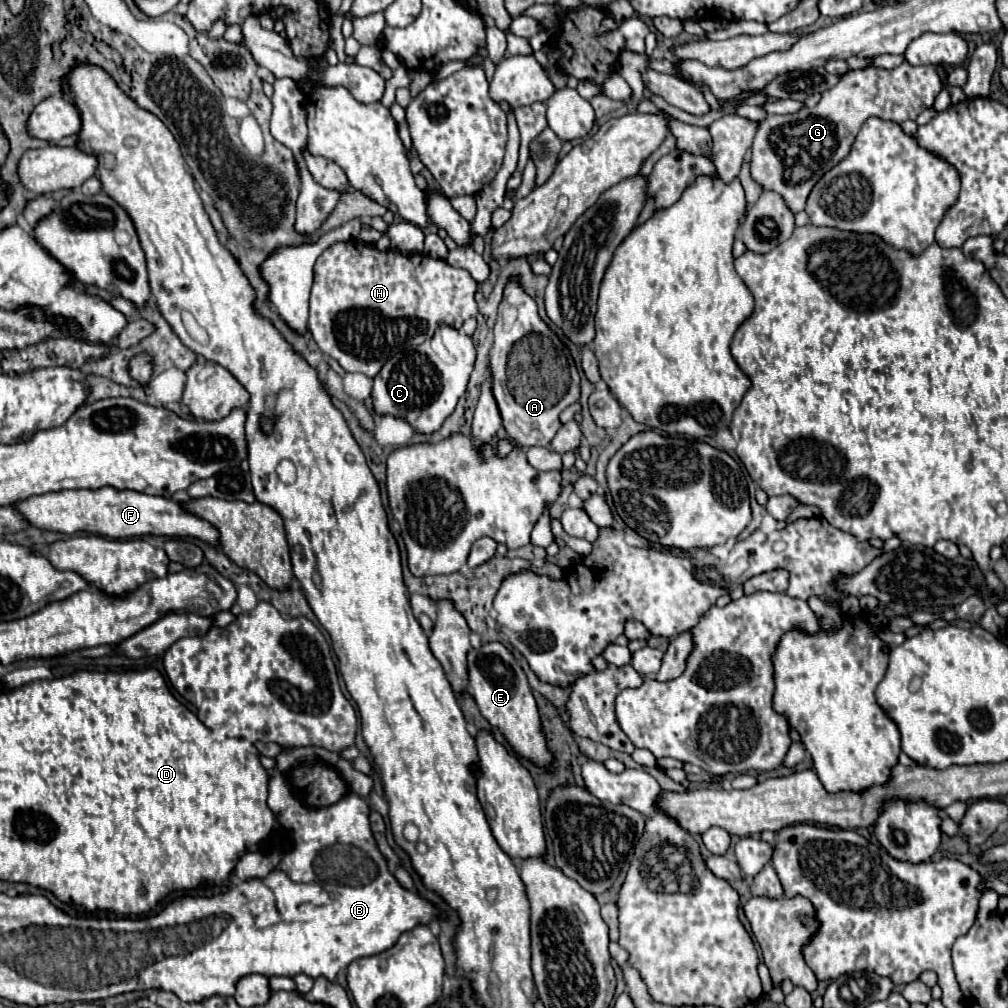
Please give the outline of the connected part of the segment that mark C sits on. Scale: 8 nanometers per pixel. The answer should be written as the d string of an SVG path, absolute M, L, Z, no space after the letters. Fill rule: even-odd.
M439 327L437 333L415 349L393 355L373 379L373 407L377 415L393 415L405 419L417 433L431 435L441 429L443 421L453 413L457 401L467 389L475 363L473 341L453 327Z

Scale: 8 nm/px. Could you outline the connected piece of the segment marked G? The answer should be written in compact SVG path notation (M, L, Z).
M903 61L891 71L875 67L847 71L833 89L821 95L821 101L813 109L803 107L791 115L767 115L757 123L757 133L751 145L751 177L761 189L777 191L781 199L785 199L785 205L793 213L799 213L805 209L809 191L821 175L847 157L859 127L869 117L895 123L917 119L919 113L933 107L939 91L941 81L935 65L913 67Z

